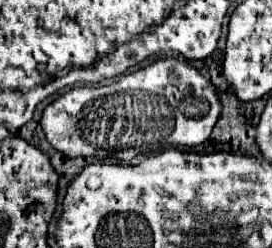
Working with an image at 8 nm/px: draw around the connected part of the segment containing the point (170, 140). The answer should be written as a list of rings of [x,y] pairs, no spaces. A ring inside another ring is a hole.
[[[176,57],[154,61],[152,65],[124,75],[108,87],[76,87],[52,101],[40,119],[48,143],[66,157],[96,157],[132,163],[140,155],[162,153],[168,147],[196,147],[210,137],[212,127],[220,117],[220,103],[214,87],[194,67]]]

